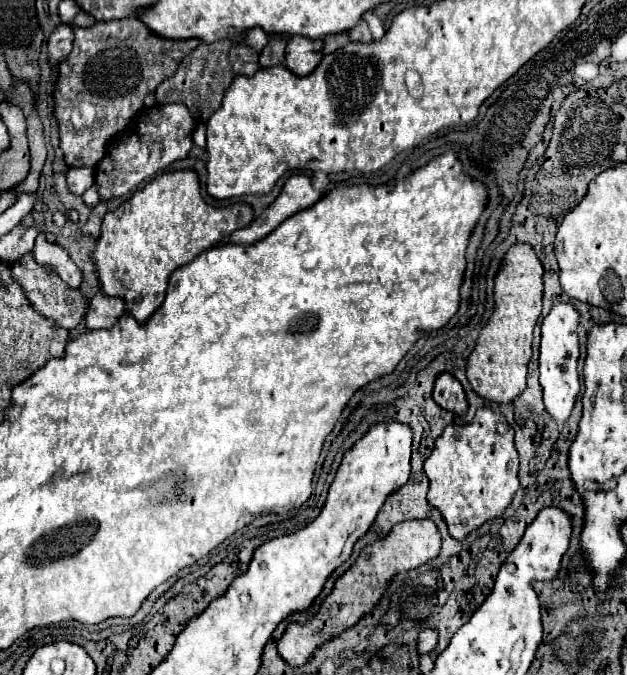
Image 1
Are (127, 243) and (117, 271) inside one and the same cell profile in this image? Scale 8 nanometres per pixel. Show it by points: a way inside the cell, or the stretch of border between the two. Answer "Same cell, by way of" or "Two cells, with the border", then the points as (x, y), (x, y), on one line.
Same cell, by way of (121, 257)

